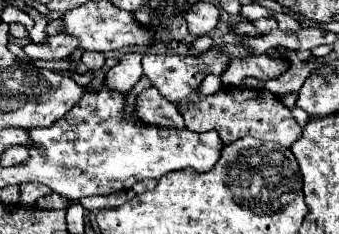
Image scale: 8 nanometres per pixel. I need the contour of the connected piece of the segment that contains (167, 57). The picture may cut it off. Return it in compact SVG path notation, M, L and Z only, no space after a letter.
M225 44L213 46L211 50L207 50L199 56L179 56L179 54L157 54L155 56L155 54L145 54L143 56L143 74L161 92L161 96L165 96L165 100L169 100L171 104L177 106L193 90L199 88L199 84L203 82L203 78L207 74L223 76L223 72L229 68L229 62L231 62L231 56L223 48L225 48Z

